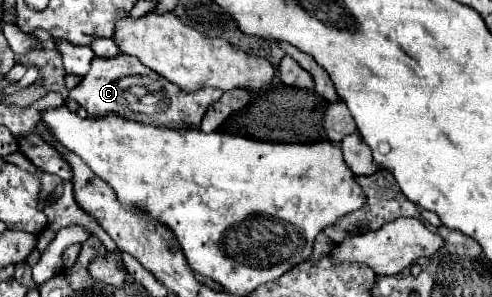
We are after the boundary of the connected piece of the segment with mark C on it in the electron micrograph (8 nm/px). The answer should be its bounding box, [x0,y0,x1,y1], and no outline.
[69,53,223,127]

